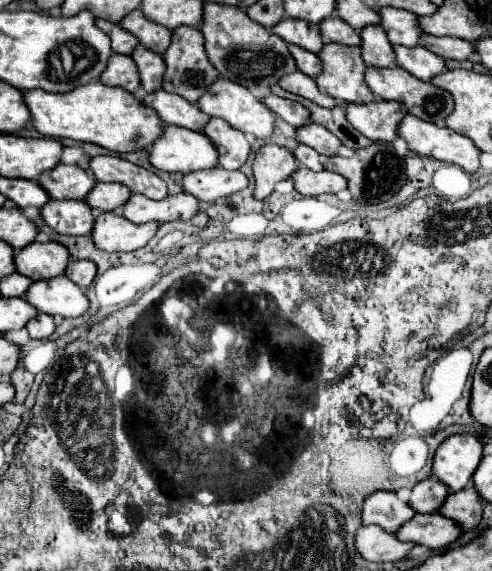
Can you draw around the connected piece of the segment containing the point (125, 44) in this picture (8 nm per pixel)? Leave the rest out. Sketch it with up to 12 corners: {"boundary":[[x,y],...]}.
{"boundary":[[95,19],[109,35],[113,53],[131,55],[137,39],[119,25]]}

